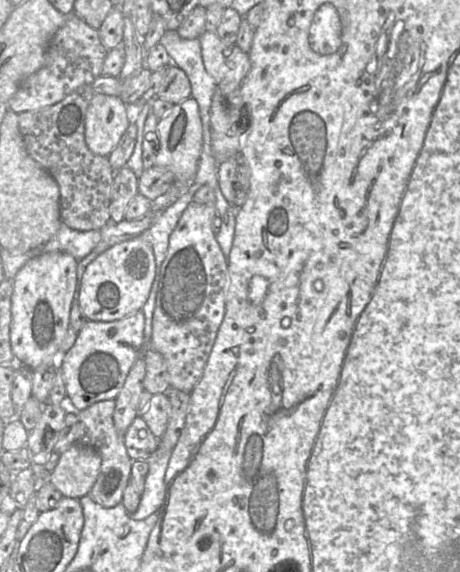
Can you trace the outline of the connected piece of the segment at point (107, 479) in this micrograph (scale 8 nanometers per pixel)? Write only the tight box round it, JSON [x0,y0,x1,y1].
[74,399,133,508]

